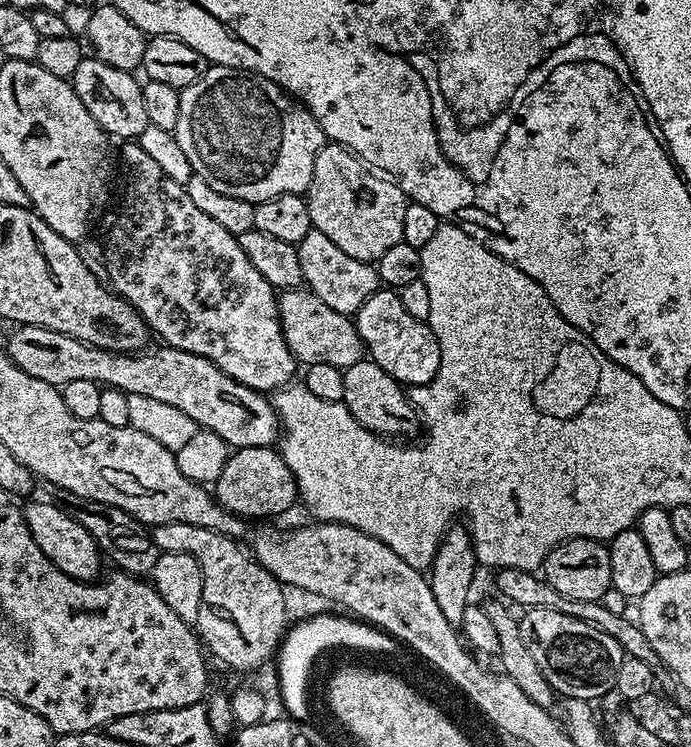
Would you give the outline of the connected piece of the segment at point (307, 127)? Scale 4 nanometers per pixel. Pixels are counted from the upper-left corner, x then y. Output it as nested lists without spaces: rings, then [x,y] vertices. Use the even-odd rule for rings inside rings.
[[[221,64],[209,66],[202,74],[202,78],[198,78],[198,82],[194,82],[189,88],[180,92],[180,114],[174,135],[178,146],[182,146],[186,158],[190,158],[190,166],[195,175],[206,178],[210,182],[210,186],[214,186],[214,190],[218,190],[222,194],[230,194],[230,198],[242,198],[255,205],[262,203],[263,200],[278,198],[282,194],[307,193],[314,174],[314,158],[318,158],[318,150],[322,150],[326,143],[326,137],[320,128],[320,123],[310,115],[303,104],[289,96],[283,88],[279,88],[274,82],[262,78],[257,72],[243,72],[241,68],[231,68]]]

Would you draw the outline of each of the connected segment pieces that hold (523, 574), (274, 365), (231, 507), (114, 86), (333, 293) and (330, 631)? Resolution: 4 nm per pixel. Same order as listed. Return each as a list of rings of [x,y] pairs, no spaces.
[[[501,568],[495,573],[496,588],[508,600],[513,600],[516,604],[521,604],[521,609],[545,608],[546,610],[558,610],[562,614],[570,614],[570,618],[578,618],[598,630],[602,634],[610,634],[614,642],[627,655],[639,658],[641,662],[646,662],[646,666],[652,665],[652,660],[658,659],[658,654],[654,654],[654,646],[646,639],[646,634],[642,634],[639,623],[635,619],[628,620],[625,614],[614,614],[605,604],[599,600],[583,600],[582,598],[566,598],[566,594],[558,594],[554,586],[550,586],[547,580],[541,578],[536,572],[527,572],[517,568]]]
[[[138,142],[125,144],[128,145],[121,152],[119,149],[118,152],[119,163],[120,160],[124,163],[124,197],[120,200],[120,213],[117,214],[108,237],[103,237],[102,240],[105,252],[104,264],[108,271],[107,283],[114,289],[116,295],[121,296],[123,300],[136,308],[137,315],[145,320],[155,335],[157,332],[164,339],[161,341],[167,347],[198,354],[214,362],[214,366],[221,368],[227,376],[250,386],[255,392],[272,394],[293,383],[295,376],[292,375],[295,374],[296,368],[298,372],[298,361],[296,355],[290,350],[290,346],[286,344],[286,338],[282,332],[277,289],[273,288],[270,282],[266,282],[266,278],[262,278],[258,270],[254,270],[254,262],[246,258],[246,250],[242,250],[237,236],[230,234],[230,230],[226,230],[219,222],[214,222],[214,218],[209,218],[203,210],[198,210],[198,206],[194,206],[194,201],[190,199],[185,185],[174,182],[174,178],[166,178],[166,170],[162,170],[162,166],[158,166],[158,162],[154,162],[154,158],[150,158],[150,154],[146,154],[146,150],[142,150]]]
[[[272,446],[267,448],[235,449],[229,455],[226,466],[222,468],[222,474],[216,479],[214,495],[227,512],[233,512],[234,515],[247,518],[249,521],[251,521],[250,519],[260,520],[263,516],[280,516],[292,503],[297,503],[298,500],[294,474],[290,470],[290,466],[286,466],[283,456]]]
[[[84,58],[78,68],[74,70],[70,83],[74,91],[78,94],[82,106],[86,106],[86,110],[90,110],[94,122],[98,122],[98,126],[104,129],[109,137],[128,136],[124,138],[139,138],[142,130],[148,128],[149,120],[147,118],[146,104],[143,102],[143,87],[141,81],[136,81],[136,78],[133,73],[118,70],[101,60]]]
[[[316,228],[308,231],[306,238],[302,238],[296,249],[307,291],[322,298],[322,302],[326,302],[330,310],[338,310],[338,314],[355,317],[357,310],[366,302],[366,298],[370,298],[370,294],[380,291],[382,287],[380,273],[375,263],[350,258],[350,254],[338,250],[338,246],[334,246],[334,242],[330,242],[330,238],[326,238],[326,234],[322,234]]]
[[[318,614],[298,624],[293,623],[277,648],[278,686],[282,702],[289,713],[286,714],[293,721],[306,719],[310,712],[307,700],[308,686],[314,662],[324,652],[334,648],[348,648],[374,654],[394,654],[400,650],[400,643],[396,637],[355,617],[338,614]]]

